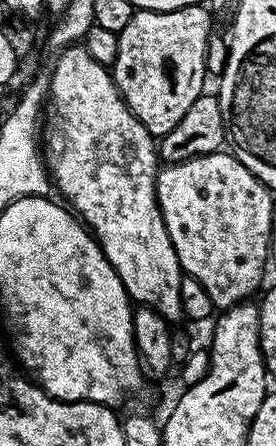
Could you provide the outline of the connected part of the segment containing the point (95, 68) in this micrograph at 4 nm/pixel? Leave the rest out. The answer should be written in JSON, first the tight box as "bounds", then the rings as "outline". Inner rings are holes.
{"bounds":[45,46,185,322],"outline":[[[72,46],[66,48],[58,53],[54,59],[55,69],[51,72],[51,108],[55,113],[48,120],[45,120],[45,163],[49,169],[49,175],[54,187],[57,189],[57,192],[64,196],[62,199],[74,209],[78,219],[86,225],[91,235],[94,236],[100,250],[105,254],[105,258],[113,266],[113,270],[117,270],[117,274],[121,278],[121,282],[132,301],[136,305],[146,306],[152,308],[153,311],[159,312],[168,322],[175,322],[175,319],[180,319],[183,316],[183,311],[181,310],[181,278],[185,273],[179,267],[179,259],[173,250],[173,242],[169,238],[169,230],[163,221],[163,215],[159,209],[157,194],[155,193],[155,177],[161,167],[156,137],[151,135],[150,127],[142,124],[131,112],[131,105],[119,93],[116,77],[112,73],[111,76],[107,73],[110,72],[108,65],[97,62],[97,58],[93,58],[87,53],[86,47]]]}

